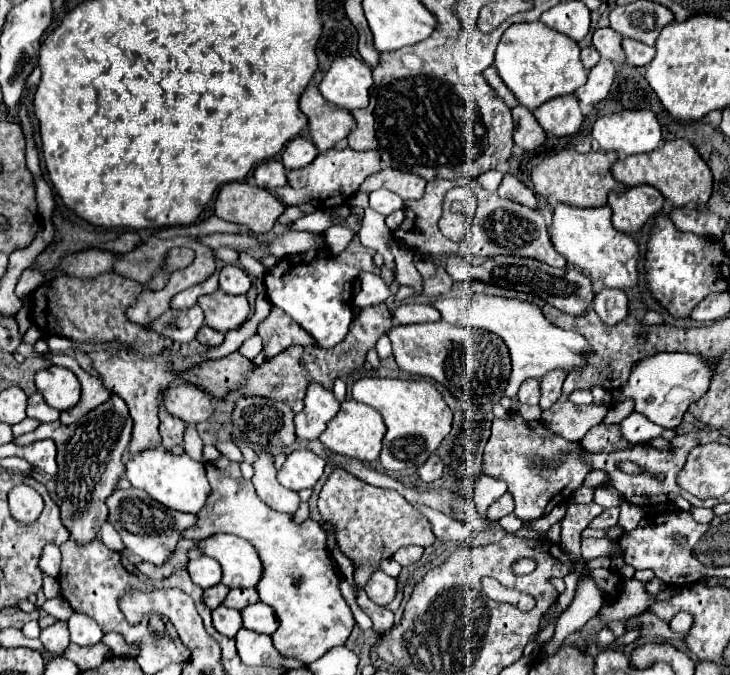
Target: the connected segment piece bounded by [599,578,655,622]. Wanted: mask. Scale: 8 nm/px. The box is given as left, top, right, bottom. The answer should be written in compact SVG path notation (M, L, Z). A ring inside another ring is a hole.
M627 580L627 588L625 592L619 596L617 604L615 606L605 606L601 608L599 616L605 620L605 622L611 622L611 620L625 620L625 618L631 618L631 616L639 616L641 612L647 610L647 606L653 602L655 598L649 596L645 592L645 586L637 580Z

